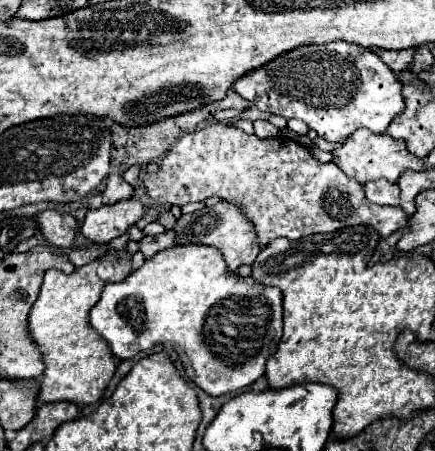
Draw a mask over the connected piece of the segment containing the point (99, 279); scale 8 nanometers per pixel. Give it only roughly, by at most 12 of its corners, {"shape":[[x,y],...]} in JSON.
{"shape":[[122,249],[46,271],[28,333],[40,403],[90,405],[116,371],[88,311],[130,275]]}

